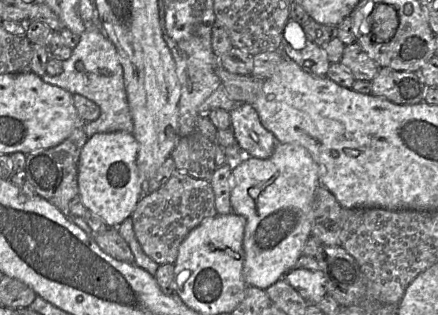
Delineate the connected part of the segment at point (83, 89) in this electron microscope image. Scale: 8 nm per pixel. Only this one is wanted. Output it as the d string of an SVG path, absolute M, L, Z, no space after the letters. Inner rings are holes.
M87 26L87 30L79 36L80 41L73 49L70 58L62 61L62 73L55 76L46 73L42 79L72 94L80 94L99 106L100 116L96 120L85 122L82 126L88 138L96 133L133 134L133 120L124 85L123 67L116 47L99 26Z

